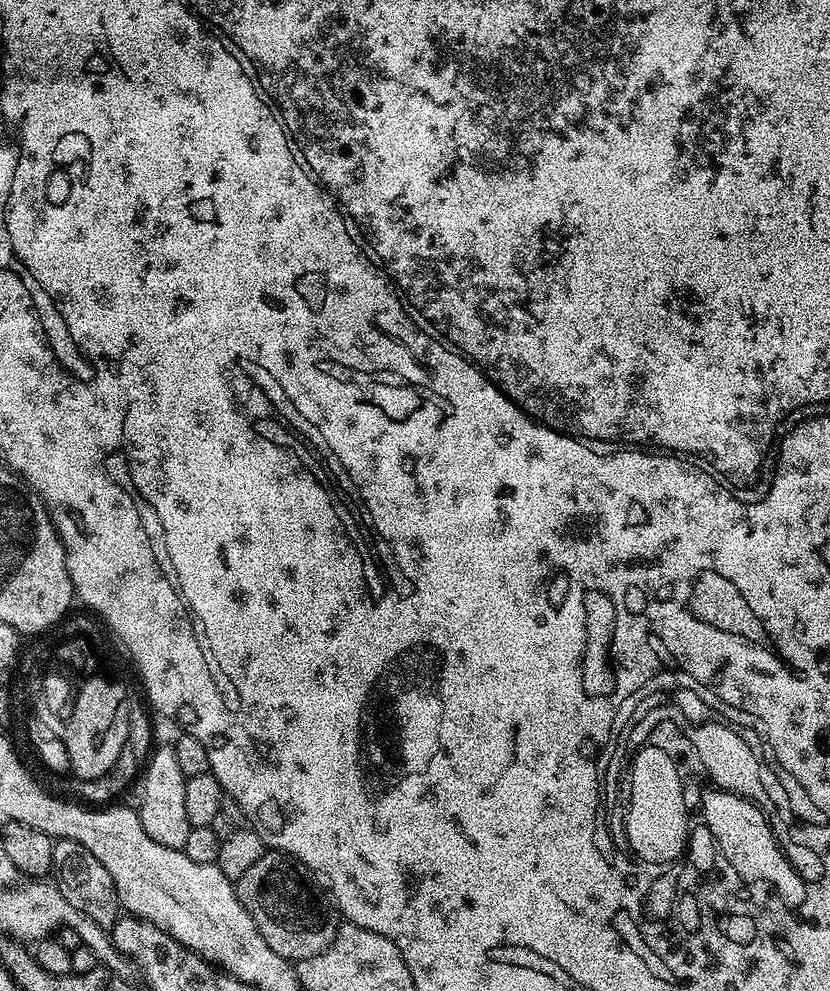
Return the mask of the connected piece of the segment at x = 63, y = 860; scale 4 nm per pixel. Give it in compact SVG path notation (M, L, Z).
M56 840L52 845L50 876L62 898L66 898L66 902L70 902L70 906L74 906L78 914L90 918L90 922L94 922L99 928L111 930L120 919L122 909L114 878L110 878L106 866L102 866L102 862L98 862L98 858L94 858L94 854L86 850L86 846L73 840Z

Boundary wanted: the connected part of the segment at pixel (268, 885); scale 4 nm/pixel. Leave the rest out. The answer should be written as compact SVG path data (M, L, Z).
M268 850L262 858L258 858L258 862L254 862L254 866L250 866L250 870L246 870L246 874L242 874L240 880L235 881L238 898L250 914L250 918L254 918L254 926L258 926L258 934L266 938L266 946L270 946L274 954L293 962L312 958L314 954L329 948L342 923L338 909L326 895L325 889L319 883L316 885L311 880L313 879L311 875L308 877L303 874L308 875L302 871L299 860L294 859L293 856L287 856L284 852Z

